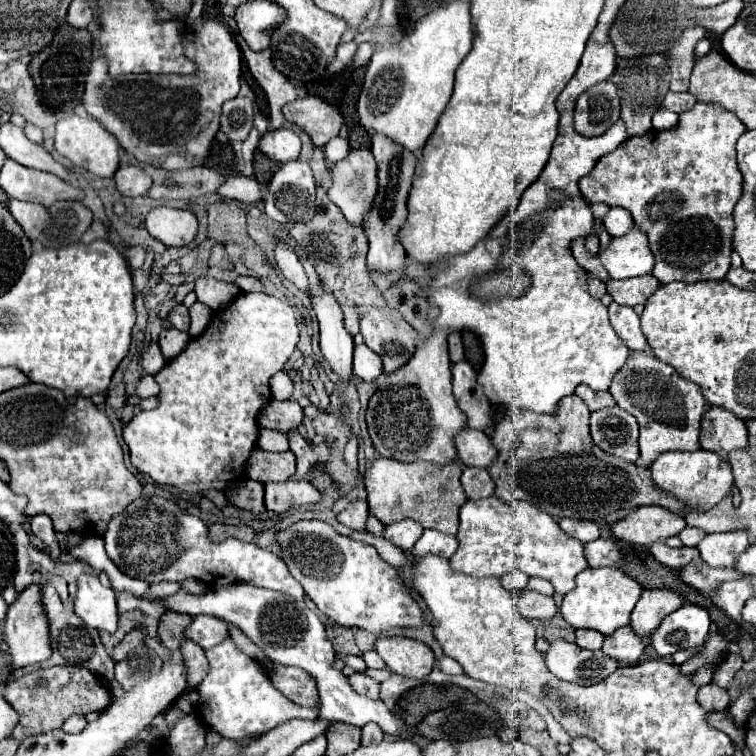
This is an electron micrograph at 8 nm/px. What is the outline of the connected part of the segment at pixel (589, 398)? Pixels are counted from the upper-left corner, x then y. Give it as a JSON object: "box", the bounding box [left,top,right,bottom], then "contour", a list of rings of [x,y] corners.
{"box":[576,385,616,411],"contour":[[[578,385],[576,387],[576,395],[584,399],[584,403],[588,405],[590,411],[596,411],[596,409],[604,409],[604,407],[614,407],[616,401],[614,397],[608,393],[608,391],[592,391],[590,387],[586,385]]]}

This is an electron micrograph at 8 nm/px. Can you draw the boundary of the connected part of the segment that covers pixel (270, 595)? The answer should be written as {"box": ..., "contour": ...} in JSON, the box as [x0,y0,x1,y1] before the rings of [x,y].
{"box":[154,583,416,735],"contour":[[[236,583],[228,587],[218,587],[218,589],[208,589],[202,595],[190,595],[184,589],[178,593],[166,597],[166,599],[154,599],[160,603],[166,611],[178,611],[186,613],[190,617],[196,615],[212,615],[218,619],[224,619],[232,625],[236,625],[244,635],[248,635],[264,653],[270,657],[274,663],[280,665],[294,665],[304,671],[308,671],[320,691],[320,713],[318,719],[324,721],[344,721],[352,723],[356,727],[364,727],[364,723],[378,723],[384,733],[388,735],[416,735],[414,727],[406,727],[402,719],[398,719],[380,699],[366,699],[358,693],[352,691],[352,687],[346,683],[346,677],[342,671],[336,671],[332,667],[334,663],[334,649],[332,643],[326,637],[324,623],[318,619],[318,615],[302,603],[302,599],[294,599],[290,595],[272,591],[272,589],[262,589],[256,585],[246,585],[246,583]]]}

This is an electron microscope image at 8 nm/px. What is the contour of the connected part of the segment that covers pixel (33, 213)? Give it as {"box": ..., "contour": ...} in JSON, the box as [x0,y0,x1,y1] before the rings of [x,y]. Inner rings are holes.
{"box":[10,199,92,247],"contour":[[[10,199],[10,213],[14,219],[22,225],[34,247],[66,247],[70,243],[80,241],[82,233],[90,227],[92,223],[92,211],[84,207],[80,201],[58,201],[58,223],[56,223],[56,205],[44,207],[38,203],[28,203],[28,201],[18,201]]]}

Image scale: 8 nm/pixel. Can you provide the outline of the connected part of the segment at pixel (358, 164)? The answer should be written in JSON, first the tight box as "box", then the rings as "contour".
{"box":[328,149,378,225],"contour":[[[354,149],[348,153],[344,161],[340,161],[336,167],[330,169],[332,173],[332,187],[328,191],[328,197],[334,205],[340,207],[344,217],[354,225],[364,225],[364,217],[374,201],[374,195],[378,191],[378,177],[376,177],[376,161],[374,155],[368,149]]]}

